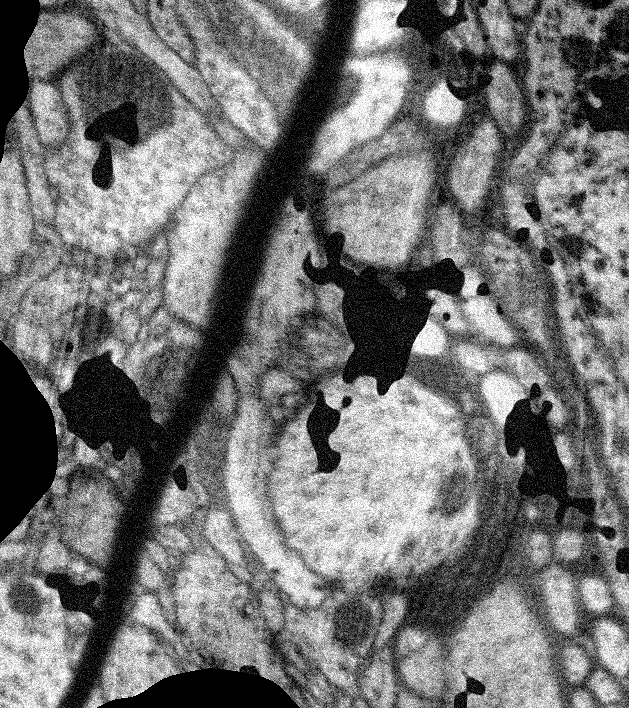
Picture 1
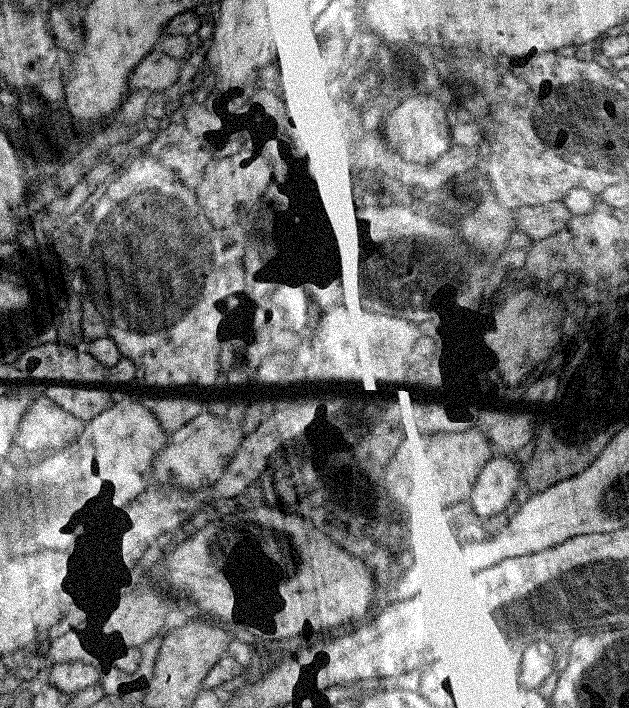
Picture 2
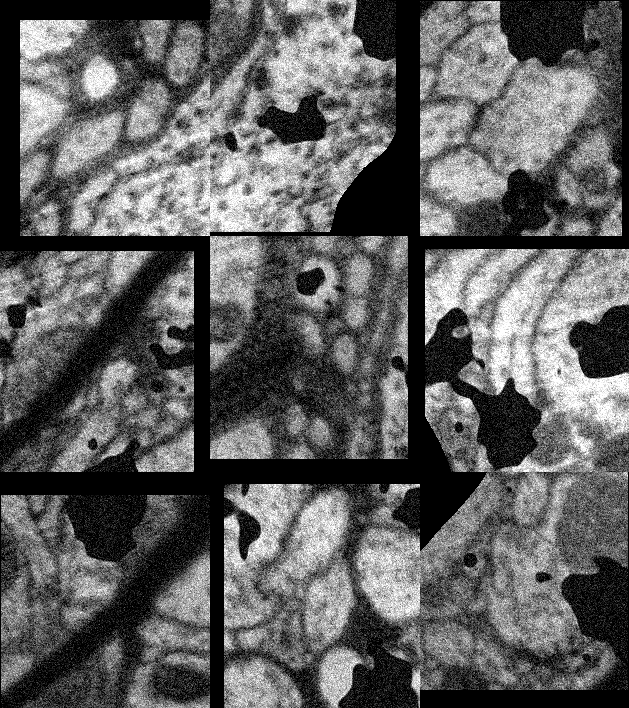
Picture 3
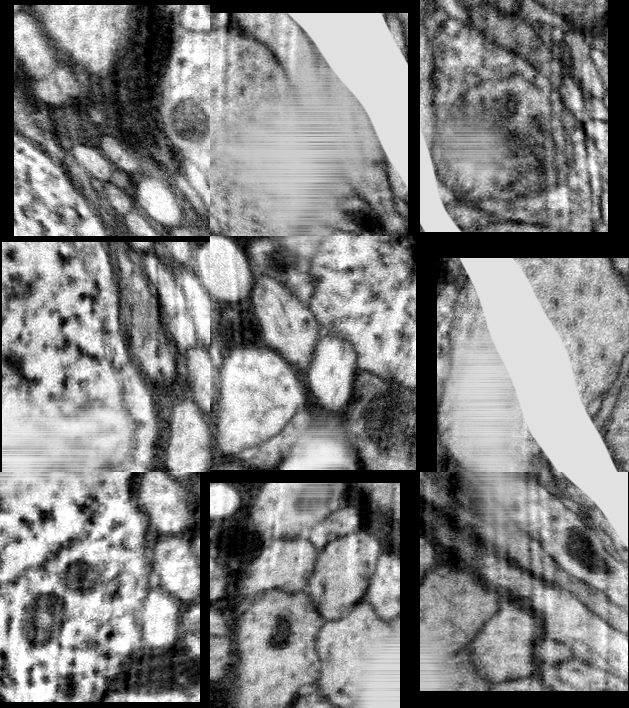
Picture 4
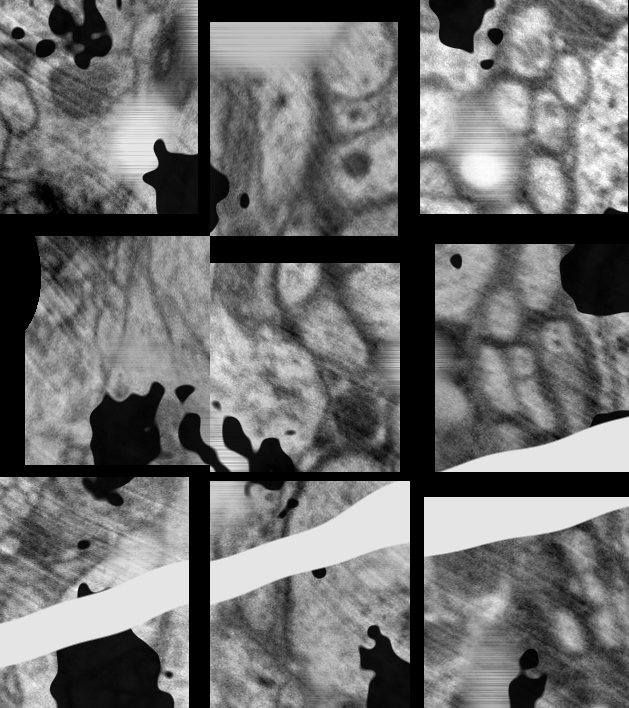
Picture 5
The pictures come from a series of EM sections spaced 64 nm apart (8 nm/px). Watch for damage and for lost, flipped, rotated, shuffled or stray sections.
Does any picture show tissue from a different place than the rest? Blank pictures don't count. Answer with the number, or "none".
2

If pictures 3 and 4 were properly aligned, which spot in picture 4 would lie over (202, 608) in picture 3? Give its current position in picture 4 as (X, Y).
(339, 553)

